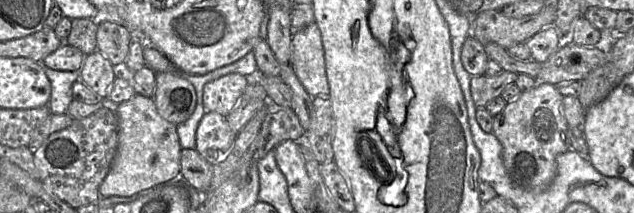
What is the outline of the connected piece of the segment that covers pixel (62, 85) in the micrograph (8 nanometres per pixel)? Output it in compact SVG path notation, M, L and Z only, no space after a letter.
M44 66L44 71L51 84L48 104L51 114L67 114L68 107L73 101L72 86L80 80L80 71L59 71L47 66Z

